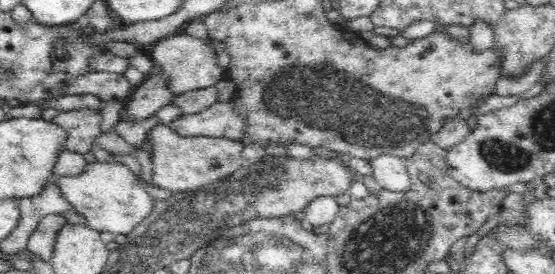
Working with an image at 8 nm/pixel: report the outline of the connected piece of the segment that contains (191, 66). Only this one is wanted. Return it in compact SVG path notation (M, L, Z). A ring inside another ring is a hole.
M181 32L158 41L152 47L152 59L158 68L166 74L167 88L176 96L186 91L196 91L215 86L224 79L223 72L218 67L217 57L206 41L198 40Z

